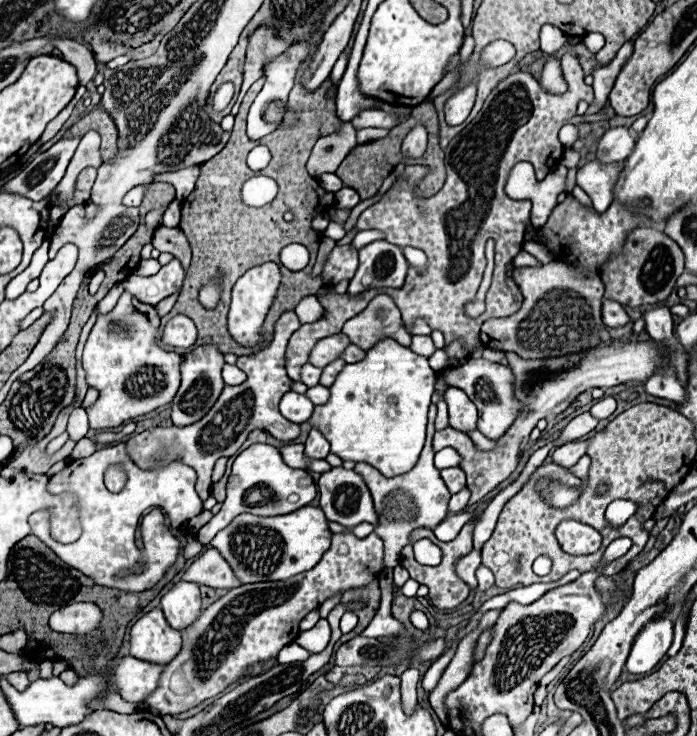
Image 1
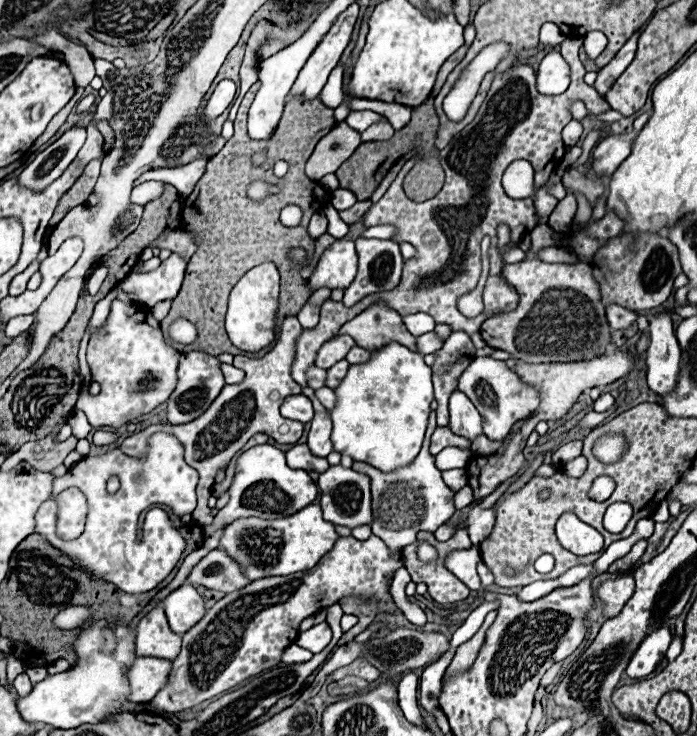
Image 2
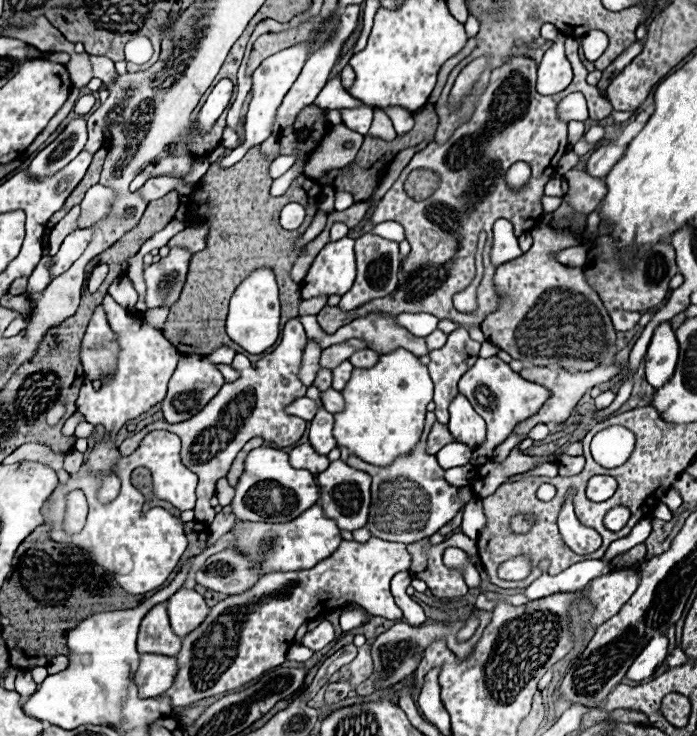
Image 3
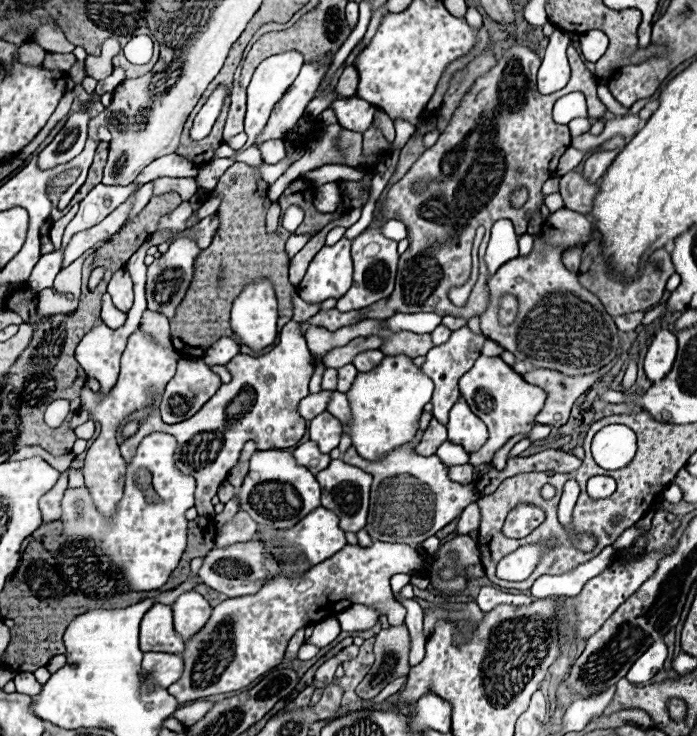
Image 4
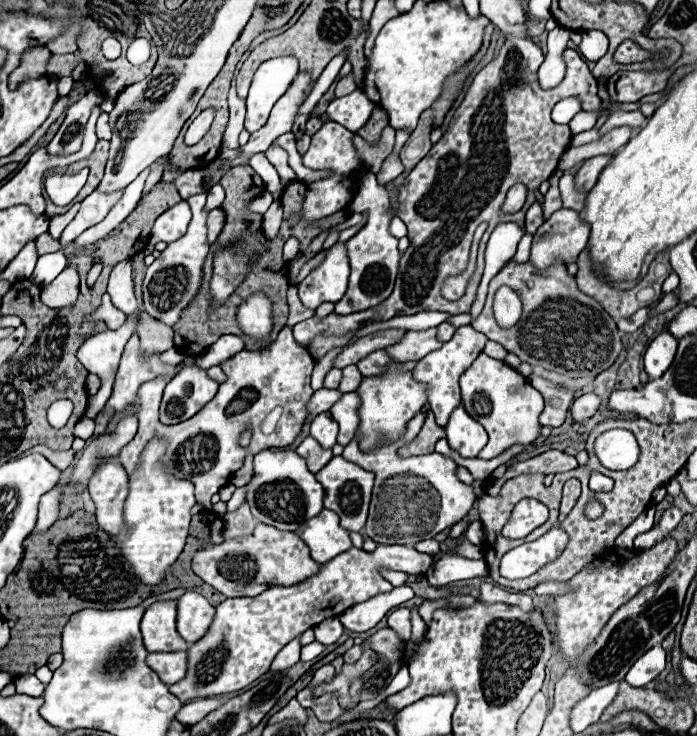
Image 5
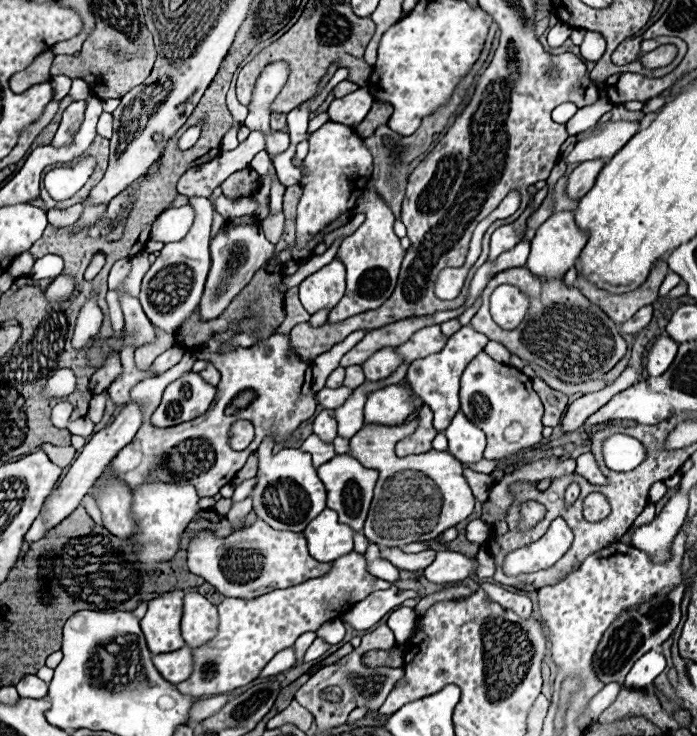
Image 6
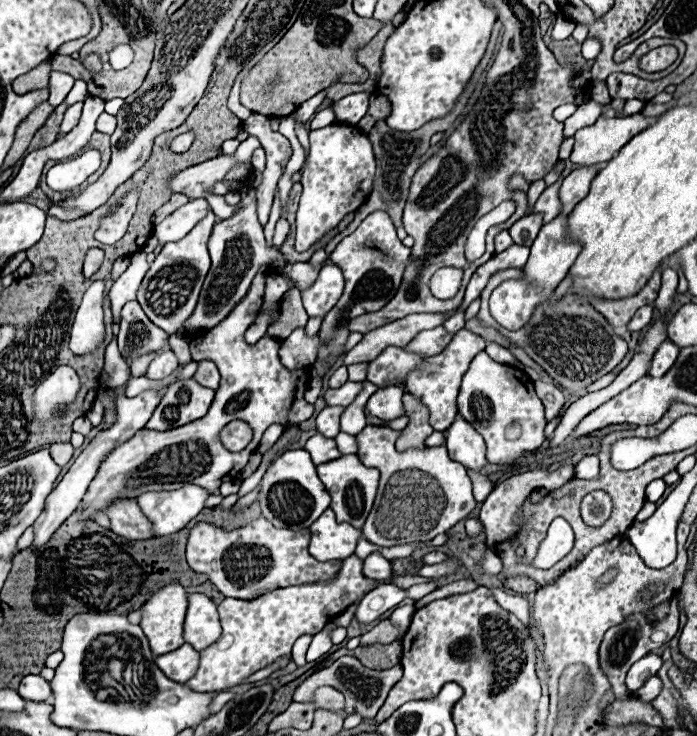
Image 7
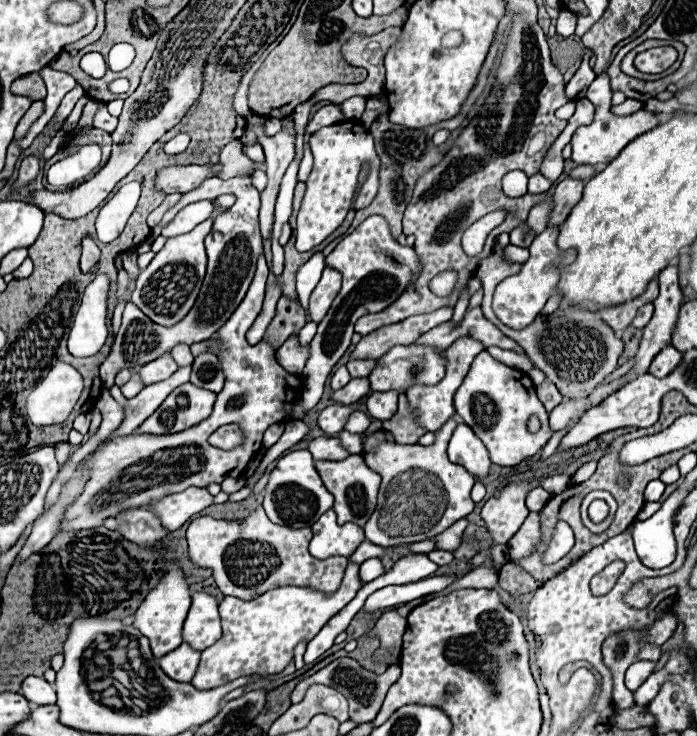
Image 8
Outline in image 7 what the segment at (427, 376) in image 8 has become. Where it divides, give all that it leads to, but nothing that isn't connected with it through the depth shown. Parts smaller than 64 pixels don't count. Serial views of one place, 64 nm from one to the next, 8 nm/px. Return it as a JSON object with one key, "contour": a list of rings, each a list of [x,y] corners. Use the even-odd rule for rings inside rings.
{"contour":[[[388,346],[380,352],[380,356],[368,362],[366,380],[376,386],[394,386],[402,384],[412,368],[418,368],[424,362],[422,356],[412,356],[404,348]]]}

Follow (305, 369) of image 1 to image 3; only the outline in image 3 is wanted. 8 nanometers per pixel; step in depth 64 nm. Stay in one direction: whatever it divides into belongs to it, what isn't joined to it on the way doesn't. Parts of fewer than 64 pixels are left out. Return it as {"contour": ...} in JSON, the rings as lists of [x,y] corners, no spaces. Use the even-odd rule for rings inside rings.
{"contour":[[[320,368],[316,372],[316,378],[314,378],[314,386],[318,390],[324,390],[324,388],[330,388],[332,384],[332,370],[326,370],[326,368]]]}

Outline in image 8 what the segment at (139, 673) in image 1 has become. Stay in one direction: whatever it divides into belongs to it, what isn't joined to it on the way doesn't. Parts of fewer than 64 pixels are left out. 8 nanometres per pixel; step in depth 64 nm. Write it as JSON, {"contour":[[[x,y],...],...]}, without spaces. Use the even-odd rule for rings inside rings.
{"contour":[[[186,642],[180,644],[176,650],[164,654],[158,664],[160,668],[178,682],[188,682],[192,680],[196,668],[198,668],[198,660],[200,660],[200,652],[190,648]]]}

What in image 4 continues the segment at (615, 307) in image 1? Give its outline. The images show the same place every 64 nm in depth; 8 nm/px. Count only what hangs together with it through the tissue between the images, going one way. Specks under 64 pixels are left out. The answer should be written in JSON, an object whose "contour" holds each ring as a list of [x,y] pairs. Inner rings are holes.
{"contour":[[[630,312],[630,314],[624,314],[624,316],[616,316],[614,322],[616,322],[618,330],[632,332],[632,330],[636,330],[640,326],[642,316],[644,316],[644,312]]]}

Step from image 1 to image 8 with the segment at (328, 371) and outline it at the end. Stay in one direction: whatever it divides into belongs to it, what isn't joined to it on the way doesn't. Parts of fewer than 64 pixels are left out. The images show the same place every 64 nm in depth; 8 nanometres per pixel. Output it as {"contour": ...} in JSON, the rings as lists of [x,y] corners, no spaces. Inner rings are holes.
{"contour":[[[350,360],[346,364],[346,368],[350,370],[352,378],[366,378],[368,372],[372,370],[372,364],[374,364],[374,360]]]}

